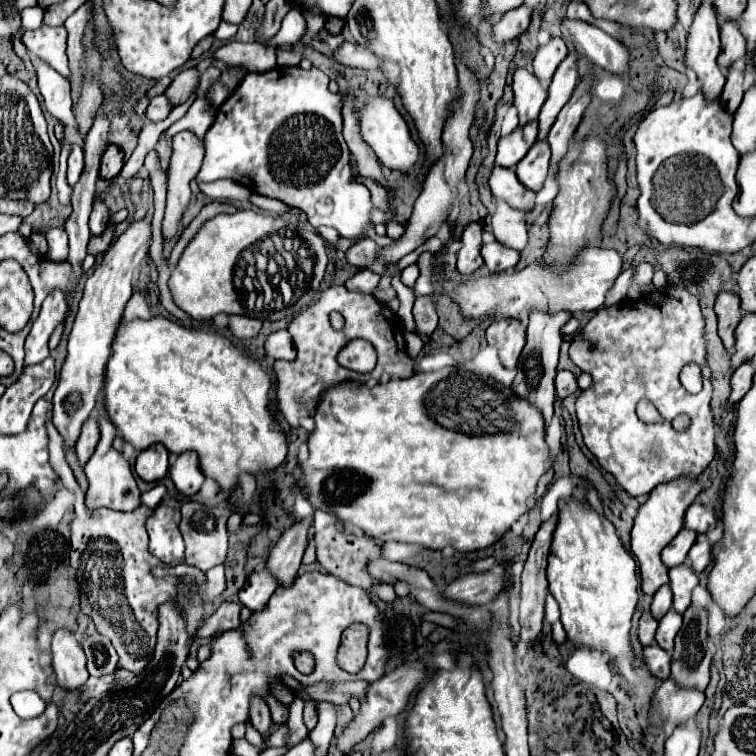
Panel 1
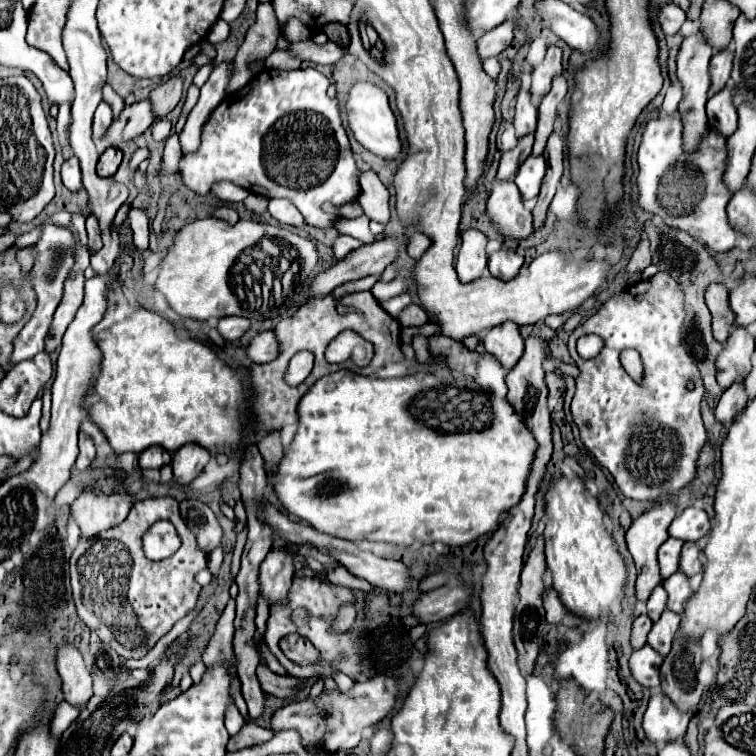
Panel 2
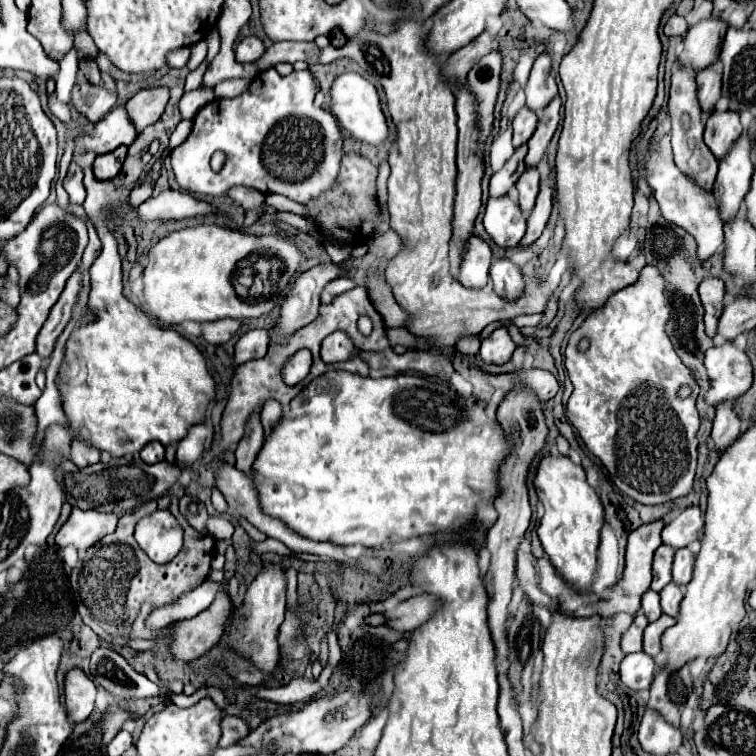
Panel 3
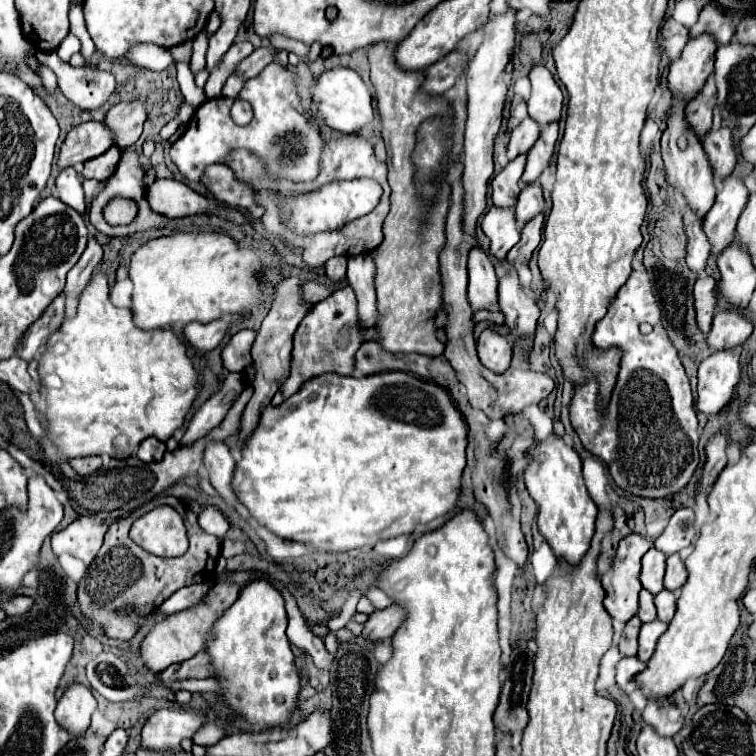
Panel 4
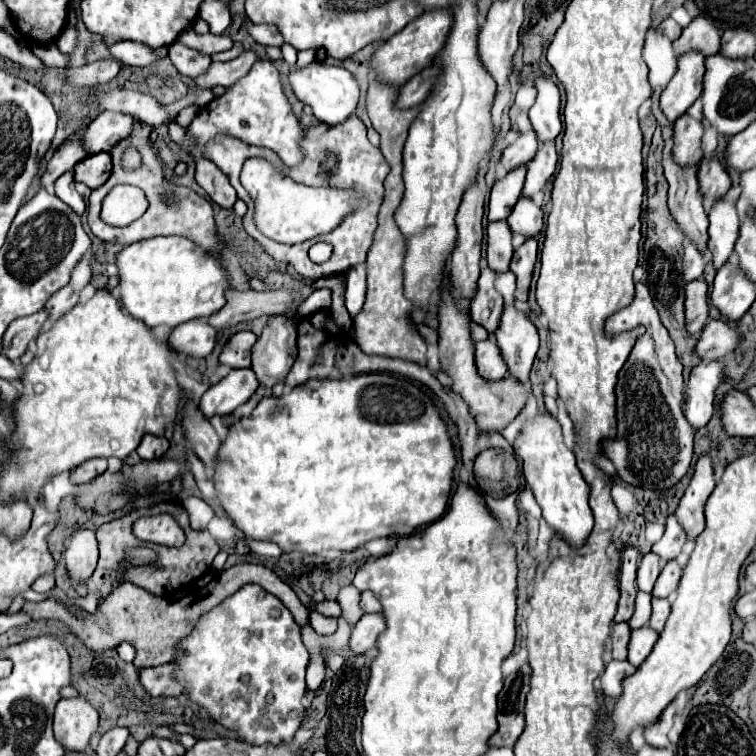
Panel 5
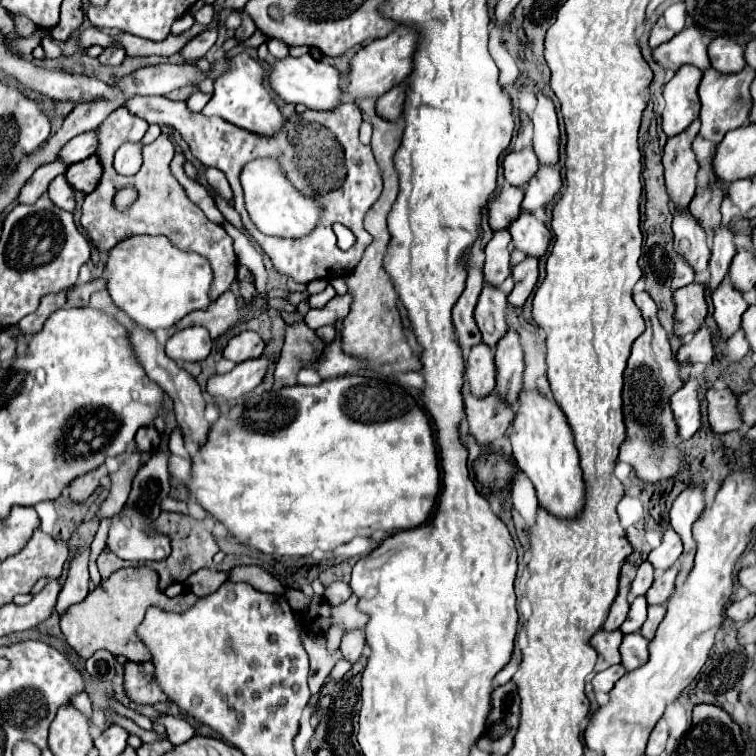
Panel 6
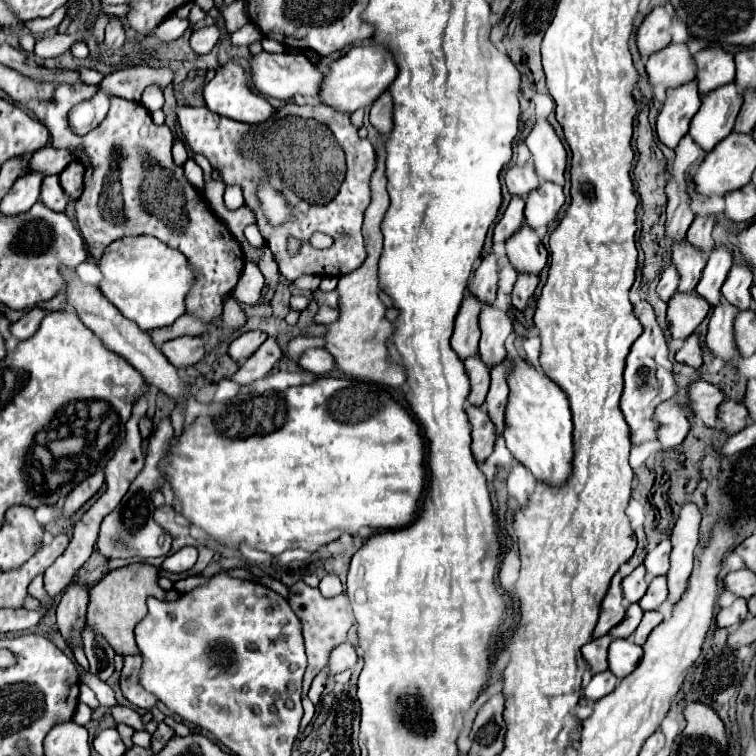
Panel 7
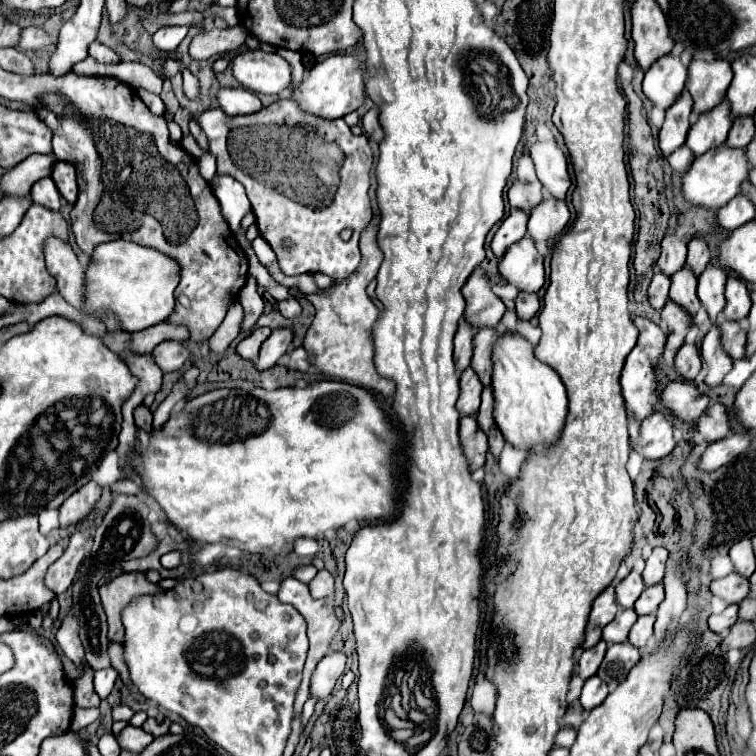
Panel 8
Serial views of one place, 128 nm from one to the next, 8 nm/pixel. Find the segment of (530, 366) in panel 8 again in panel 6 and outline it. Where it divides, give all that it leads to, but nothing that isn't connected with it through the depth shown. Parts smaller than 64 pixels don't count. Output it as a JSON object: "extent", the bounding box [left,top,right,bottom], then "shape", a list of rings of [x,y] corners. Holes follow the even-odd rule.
{"extent":[510,388,584,518],"shape":[[[522,388],[518,394],[518,408],[510,432],[512,458],[520,470],[532,480],[538,500],[554,516],[574,518],[584,506],[584,480],[578,464],[578,450],[574,446],[572,430],[560,406],[544,396],[540,390]]]}

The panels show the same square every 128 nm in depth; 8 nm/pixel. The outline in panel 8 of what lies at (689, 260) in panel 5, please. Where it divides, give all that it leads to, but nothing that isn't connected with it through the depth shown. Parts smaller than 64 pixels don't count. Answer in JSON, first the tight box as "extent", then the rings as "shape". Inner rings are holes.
{"extent":[648,272,668,310],"shape":[[[660,272],[654,274],[650,286],[648,286],[648,302],[654,310],[662,310],[662,306],[668,302],[668,276],[660,276]]]}

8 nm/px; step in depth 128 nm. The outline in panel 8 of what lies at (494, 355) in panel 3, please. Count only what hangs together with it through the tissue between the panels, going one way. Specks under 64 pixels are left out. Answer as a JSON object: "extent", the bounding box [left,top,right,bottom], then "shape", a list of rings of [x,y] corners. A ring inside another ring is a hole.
{"extent":[456,368,482,416],"shape":[[[472,368],[464,370],[460,376],[460,398],[456,402],[456,410],[460,416],[474,416],[480,406],[480,394],[482,394],[482,384],[472,372]]]}

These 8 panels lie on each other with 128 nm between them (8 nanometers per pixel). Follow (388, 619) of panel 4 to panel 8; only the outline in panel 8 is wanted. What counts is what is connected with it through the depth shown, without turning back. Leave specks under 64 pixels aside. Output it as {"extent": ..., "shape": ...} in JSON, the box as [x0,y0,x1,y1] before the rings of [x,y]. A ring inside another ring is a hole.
{"extent":[310,652,346,700],"shape":[[[332,652],[324,656],[312,672],[310,678],[310,696],[316,700],[324,700],[330,696],[334,682],[342,676],[346,668],[346,656],[340,652]]]}

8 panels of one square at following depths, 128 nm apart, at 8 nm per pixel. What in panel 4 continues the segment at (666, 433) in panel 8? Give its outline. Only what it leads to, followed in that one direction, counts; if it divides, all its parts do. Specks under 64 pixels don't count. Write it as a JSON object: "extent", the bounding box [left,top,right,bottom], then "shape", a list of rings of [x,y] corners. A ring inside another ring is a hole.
{"extent":[696,350,740,414],"shape":[[[730,350],[714,352],[706,360],[702,360],[698,366],[698,386],[696,386],[698,388],[698,402],[696,402],[696,408],[702,414],[720,412],[730,402],[730,398],[736,394],[738,382],[740,382],[740,360],[738,360],[738,356],[732,354]]]}

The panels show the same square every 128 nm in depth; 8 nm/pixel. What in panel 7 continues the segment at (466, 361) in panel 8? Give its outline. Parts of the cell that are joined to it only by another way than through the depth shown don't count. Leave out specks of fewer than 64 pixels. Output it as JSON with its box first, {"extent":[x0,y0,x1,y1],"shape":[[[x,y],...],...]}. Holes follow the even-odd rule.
{"extent":[452,294,482,360],"shape":[[[466,294],[462,308],[456,316],[454,334],[452,334],[452,348],[460,356],[460,360],[466,360],[470,356],[478,354],[478,340],[480,340],[480,328],[478,328],[478,314],[482,304]]]}

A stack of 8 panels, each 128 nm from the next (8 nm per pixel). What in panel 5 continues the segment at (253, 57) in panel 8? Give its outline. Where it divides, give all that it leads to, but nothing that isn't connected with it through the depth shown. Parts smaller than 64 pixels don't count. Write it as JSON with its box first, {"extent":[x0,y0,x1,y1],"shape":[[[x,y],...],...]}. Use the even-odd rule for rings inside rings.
{"extent":[288,64,360,124],"shape":[[[308,64],[306,68],[292,70],[288,74],[294,96],[312,108],[312,114],[326,124],[340,124],[350,114],[354,114],[360,90],[354,76],[342,66],[326,66],[326,64]]]}

